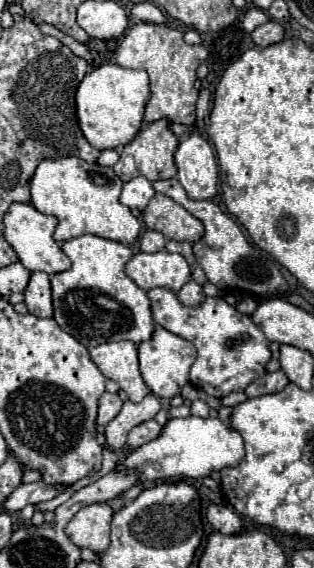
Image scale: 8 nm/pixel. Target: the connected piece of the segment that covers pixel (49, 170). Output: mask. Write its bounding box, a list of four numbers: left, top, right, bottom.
[30,157,140,245]

